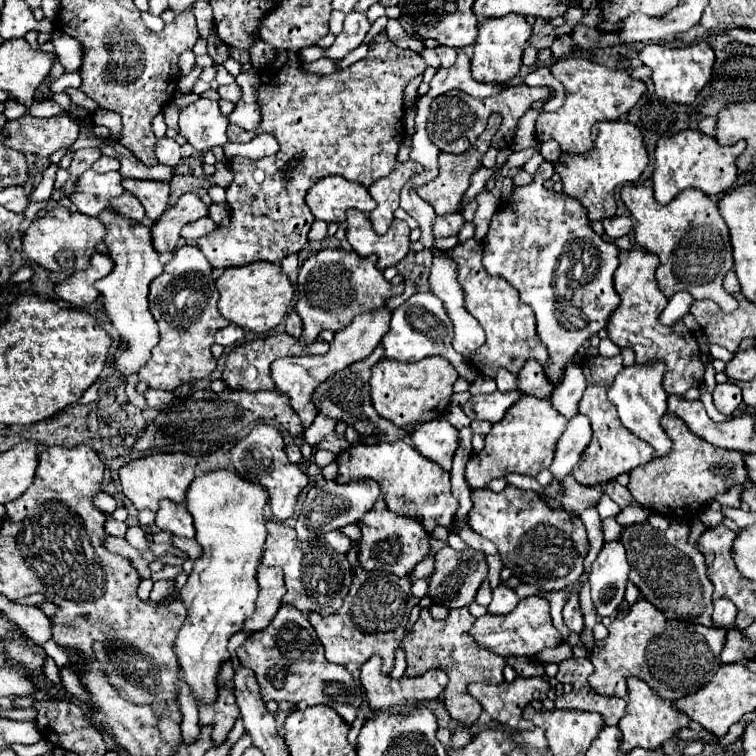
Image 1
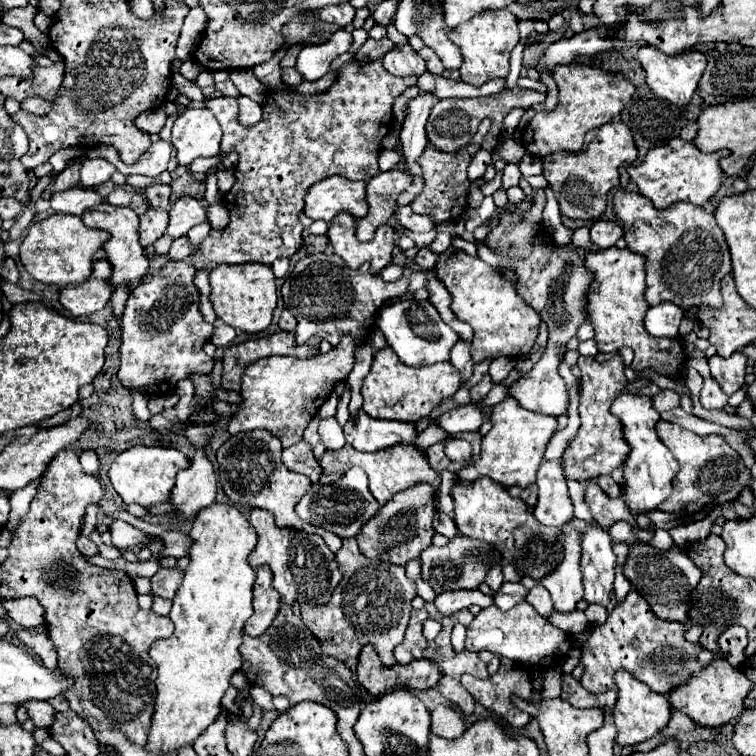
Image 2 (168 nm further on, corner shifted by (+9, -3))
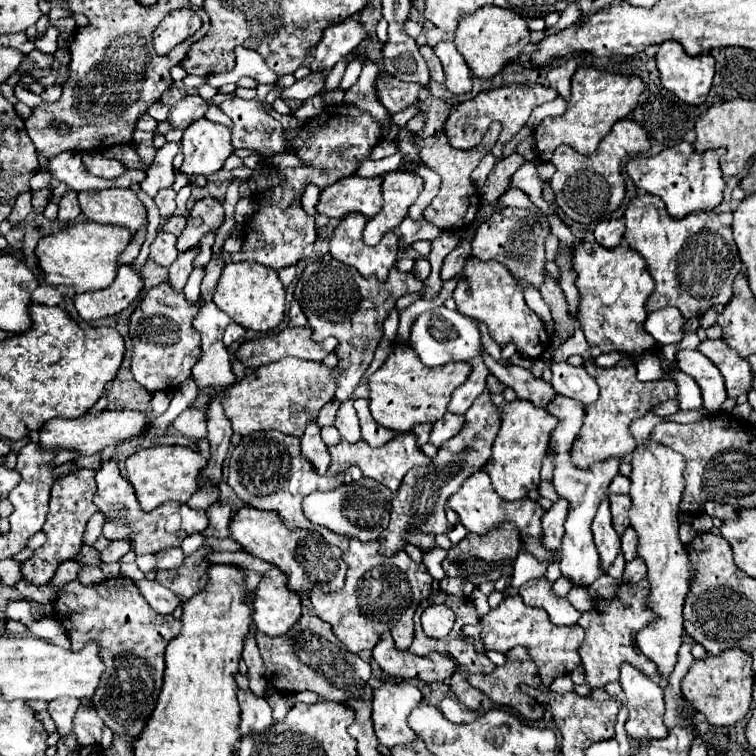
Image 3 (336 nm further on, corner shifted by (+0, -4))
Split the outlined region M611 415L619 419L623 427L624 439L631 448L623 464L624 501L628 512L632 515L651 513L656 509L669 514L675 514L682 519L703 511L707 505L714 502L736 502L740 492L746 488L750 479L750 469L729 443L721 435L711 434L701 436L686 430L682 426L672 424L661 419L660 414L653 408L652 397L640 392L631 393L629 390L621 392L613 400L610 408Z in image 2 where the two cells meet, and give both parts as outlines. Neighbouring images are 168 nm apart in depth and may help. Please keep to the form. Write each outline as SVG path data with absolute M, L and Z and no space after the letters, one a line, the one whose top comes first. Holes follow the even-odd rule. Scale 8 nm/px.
M621 392L613 400L610 408L611 415L619 419L623 427L624 439L631 448L623 464L624 501L628 512L632 515L651 513L672 494L673 479L679 471L679 463L673 453L660 440L655 426L661 419L660 414L653 408L652 397L640 392Z
M663 419L657 421L655 429L679 463L679 471L672 483L672 494L658 506L660 511L685 519L685 514L690 517L714 502L736 502L740 492L748 486L750 469L745 467L739 453L721 435L701 436Z

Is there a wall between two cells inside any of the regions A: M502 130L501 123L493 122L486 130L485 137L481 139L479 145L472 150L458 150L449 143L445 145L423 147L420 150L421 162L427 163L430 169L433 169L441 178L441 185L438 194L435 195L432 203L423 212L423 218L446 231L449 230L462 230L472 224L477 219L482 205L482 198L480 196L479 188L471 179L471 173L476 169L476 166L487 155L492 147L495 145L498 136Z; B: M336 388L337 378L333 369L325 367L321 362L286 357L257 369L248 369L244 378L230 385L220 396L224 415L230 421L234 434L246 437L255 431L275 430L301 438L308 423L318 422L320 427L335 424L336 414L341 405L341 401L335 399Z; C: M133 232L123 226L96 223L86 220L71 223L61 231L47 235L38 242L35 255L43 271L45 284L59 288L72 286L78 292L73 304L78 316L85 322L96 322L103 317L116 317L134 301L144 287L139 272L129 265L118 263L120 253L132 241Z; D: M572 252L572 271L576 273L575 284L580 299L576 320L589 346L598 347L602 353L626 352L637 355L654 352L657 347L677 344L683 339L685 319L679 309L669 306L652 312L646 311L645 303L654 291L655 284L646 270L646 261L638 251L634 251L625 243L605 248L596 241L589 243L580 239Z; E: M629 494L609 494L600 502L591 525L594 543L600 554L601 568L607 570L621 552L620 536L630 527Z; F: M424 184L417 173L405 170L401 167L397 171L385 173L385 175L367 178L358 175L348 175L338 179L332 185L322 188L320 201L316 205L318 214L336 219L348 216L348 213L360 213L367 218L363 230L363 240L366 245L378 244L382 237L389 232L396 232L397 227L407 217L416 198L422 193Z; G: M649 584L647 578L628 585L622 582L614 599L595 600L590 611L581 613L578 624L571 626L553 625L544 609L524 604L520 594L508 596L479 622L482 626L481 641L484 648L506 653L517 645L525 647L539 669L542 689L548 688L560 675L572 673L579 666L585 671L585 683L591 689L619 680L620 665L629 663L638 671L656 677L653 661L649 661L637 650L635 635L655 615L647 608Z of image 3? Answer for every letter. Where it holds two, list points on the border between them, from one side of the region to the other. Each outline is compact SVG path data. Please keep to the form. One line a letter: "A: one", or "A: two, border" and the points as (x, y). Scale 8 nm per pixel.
A: one
B: two, border (334, 398), (319, 411), (316, 418), (317, 421)
C: two, border (121, 266), (116, 270), (115, 277), (106, 287), (97, 290), (80, 291), (78, 293)
D: two, border (649, 312), (643, 321), (643, 328), (657, 346)
E: two, border (608, 495), (612, 526), (619, 536)
F: two, border (382, 177), (380, 186), (382, 195), (381, 208), (378, 212), (367, 218)
G: two, border (578, 624), (584, 631), (583, 639), (577, 649), (581, 665)

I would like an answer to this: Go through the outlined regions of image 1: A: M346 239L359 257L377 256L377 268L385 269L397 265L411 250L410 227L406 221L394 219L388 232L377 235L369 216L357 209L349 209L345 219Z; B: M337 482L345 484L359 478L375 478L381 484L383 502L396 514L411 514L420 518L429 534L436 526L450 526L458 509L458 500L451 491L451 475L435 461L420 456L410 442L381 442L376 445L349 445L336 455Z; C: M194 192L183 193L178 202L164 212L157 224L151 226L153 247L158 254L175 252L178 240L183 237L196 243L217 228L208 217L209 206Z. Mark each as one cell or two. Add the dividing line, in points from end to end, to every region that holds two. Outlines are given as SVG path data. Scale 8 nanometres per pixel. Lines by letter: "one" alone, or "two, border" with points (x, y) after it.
A: one
B: one
C: two, border (206, 216), (188, 222), (181, 229), (181, 236)

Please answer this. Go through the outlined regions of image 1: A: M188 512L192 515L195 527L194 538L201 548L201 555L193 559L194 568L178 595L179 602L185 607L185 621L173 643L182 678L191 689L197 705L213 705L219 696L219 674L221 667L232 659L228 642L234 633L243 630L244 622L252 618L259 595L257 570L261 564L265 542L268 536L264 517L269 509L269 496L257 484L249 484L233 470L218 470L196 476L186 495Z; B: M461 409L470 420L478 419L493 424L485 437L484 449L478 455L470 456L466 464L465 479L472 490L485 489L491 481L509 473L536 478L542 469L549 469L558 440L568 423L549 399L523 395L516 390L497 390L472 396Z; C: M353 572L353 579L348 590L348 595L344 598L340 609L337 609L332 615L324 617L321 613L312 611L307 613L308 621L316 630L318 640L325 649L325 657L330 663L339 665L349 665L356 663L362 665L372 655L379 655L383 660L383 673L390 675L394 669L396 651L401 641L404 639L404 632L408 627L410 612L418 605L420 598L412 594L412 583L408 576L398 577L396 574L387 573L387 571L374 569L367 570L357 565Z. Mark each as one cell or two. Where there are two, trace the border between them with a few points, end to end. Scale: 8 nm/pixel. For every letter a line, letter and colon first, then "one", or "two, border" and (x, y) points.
A: one
B: two, border (522, 395), (507, 410), (493, 424)
C: one

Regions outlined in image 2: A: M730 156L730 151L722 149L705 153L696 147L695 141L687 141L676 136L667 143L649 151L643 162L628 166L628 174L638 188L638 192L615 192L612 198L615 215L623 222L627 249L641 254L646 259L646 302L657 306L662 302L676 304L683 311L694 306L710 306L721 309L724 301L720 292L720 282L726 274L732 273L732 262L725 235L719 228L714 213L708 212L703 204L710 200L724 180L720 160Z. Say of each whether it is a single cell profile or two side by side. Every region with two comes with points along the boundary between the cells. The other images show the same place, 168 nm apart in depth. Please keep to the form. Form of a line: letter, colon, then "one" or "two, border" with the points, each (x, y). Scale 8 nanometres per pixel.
A: two, border (636, 192), (644, 195), (659, 209), (663, 209), (676, 201), (688, 201), (701, 207)

